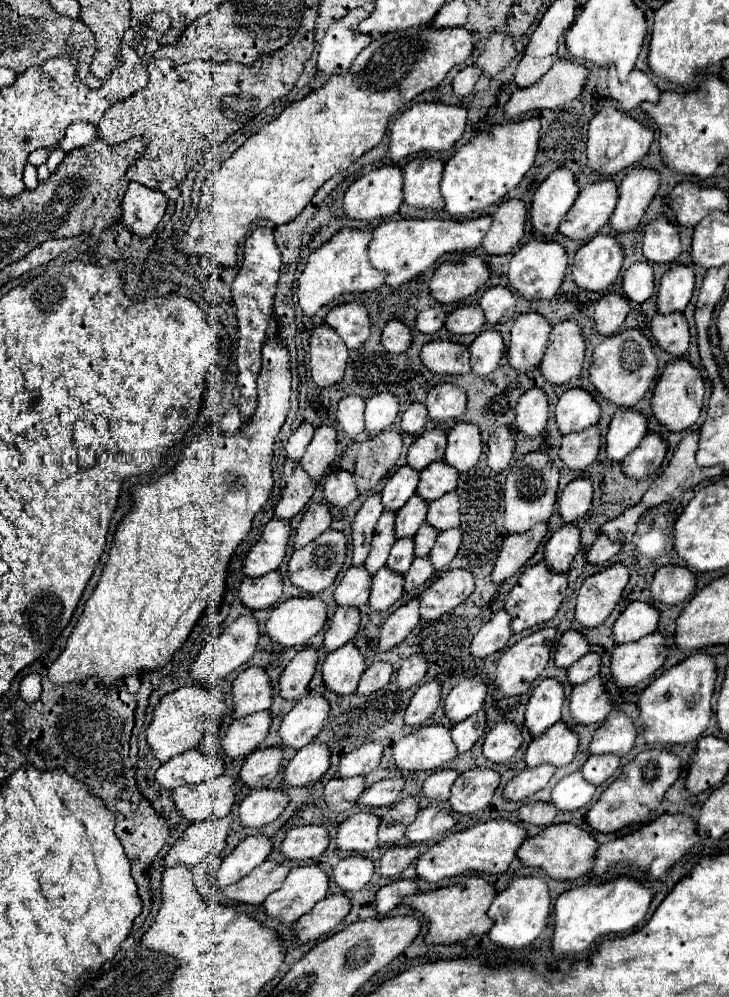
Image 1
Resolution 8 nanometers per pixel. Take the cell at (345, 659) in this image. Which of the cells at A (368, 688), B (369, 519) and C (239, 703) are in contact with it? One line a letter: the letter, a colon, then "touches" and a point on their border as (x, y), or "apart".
A: touches (360, 678)
B: apart
C: apart

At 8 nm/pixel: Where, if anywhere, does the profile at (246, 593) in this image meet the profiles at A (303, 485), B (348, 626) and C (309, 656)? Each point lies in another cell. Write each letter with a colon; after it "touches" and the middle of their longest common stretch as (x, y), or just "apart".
A: apart
B: apart
C: apart

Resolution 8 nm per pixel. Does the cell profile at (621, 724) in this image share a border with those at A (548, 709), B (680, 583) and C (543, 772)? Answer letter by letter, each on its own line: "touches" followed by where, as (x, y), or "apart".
A: apart
B: apart
C: apart

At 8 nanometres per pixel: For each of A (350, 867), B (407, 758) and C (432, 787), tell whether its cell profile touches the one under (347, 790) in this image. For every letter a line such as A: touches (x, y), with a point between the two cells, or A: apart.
A: apart
B: apart
C: apart

